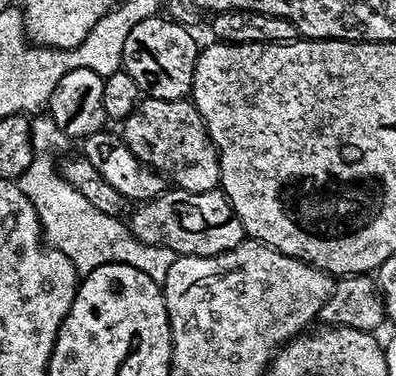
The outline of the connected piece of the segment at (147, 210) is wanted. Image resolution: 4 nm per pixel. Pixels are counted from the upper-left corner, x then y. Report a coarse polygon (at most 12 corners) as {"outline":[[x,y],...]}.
{"outline":[[173,187],[133,208],[132,233],[177,256],[246,239],[219,188]]}

